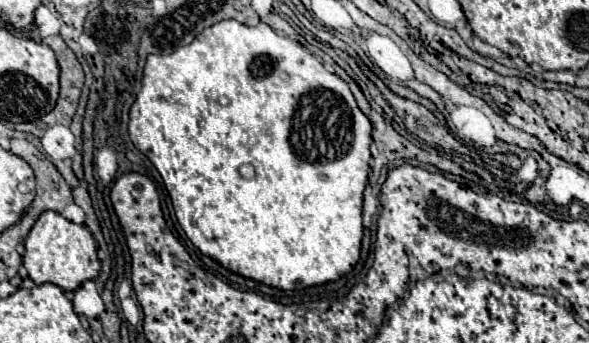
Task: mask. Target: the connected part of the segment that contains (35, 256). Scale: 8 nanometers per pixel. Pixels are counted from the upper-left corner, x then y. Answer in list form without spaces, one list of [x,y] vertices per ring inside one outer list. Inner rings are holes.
[[[54,210],[42,212],[32,230],[28,232],[24,240],[22,262],[34,284],[52,282],[60,286],[64,292],[74,292],[84,280],[92,280],[100,272],[100,262],[96,256],[96,240],[92,238],[90,230],[86,226],[68,222]]]

